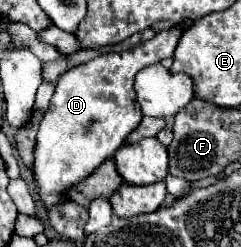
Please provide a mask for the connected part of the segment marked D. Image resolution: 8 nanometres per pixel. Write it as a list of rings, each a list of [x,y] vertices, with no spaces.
[[[180,27],[160,31],[154,39],[134,49],[100,55],[60,75],[50,107],[40,121],[34,147],[34,185],[46,209],[70,201],[68,189],[92,175],[104,159],[112,157],[124,145],[128,133],[140,125],[142,111],[134,95],[134,77],[140,69],[172,57],[180,33]]]

